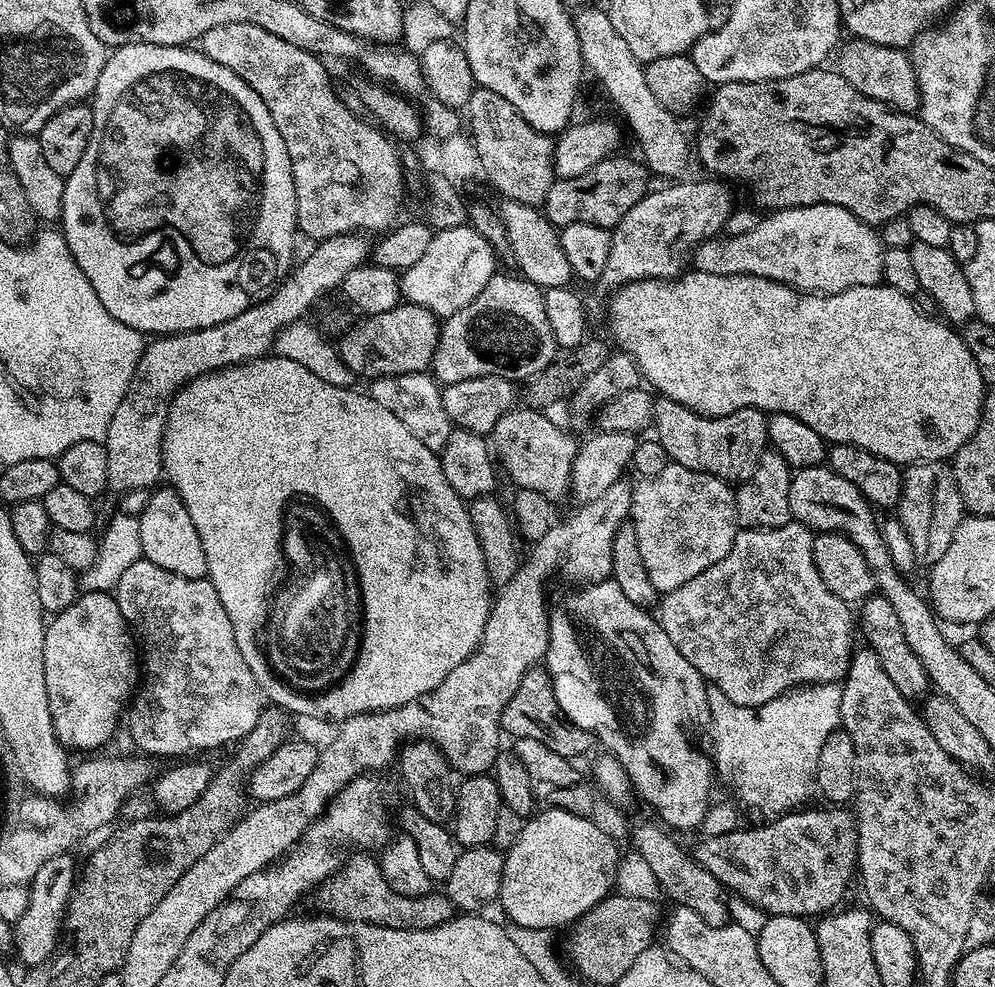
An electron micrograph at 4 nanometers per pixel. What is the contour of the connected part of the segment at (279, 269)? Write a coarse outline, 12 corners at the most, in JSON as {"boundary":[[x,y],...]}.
{"boundary":[[127,44],[58,224],[139,332],[271,296],[298,229],[266,102]]}

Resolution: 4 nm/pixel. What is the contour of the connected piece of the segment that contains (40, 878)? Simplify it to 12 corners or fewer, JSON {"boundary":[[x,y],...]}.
{"boundary":[[50,858],[14,925],[24,966],[50,958],[62,935],[78,864]]}

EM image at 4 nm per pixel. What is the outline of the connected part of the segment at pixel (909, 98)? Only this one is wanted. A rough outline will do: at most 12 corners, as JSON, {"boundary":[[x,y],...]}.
{"boundary":[[855,38],[838,48],[840,76],[878,102],[915,113],[909,53]]}

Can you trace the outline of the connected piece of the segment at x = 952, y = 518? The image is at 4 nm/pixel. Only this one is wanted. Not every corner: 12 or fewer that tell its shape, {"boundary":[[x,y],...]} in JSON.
{"boundary":[[951,467],[903,469],[898,519],[917,565],[946,554],[966,518]]}

